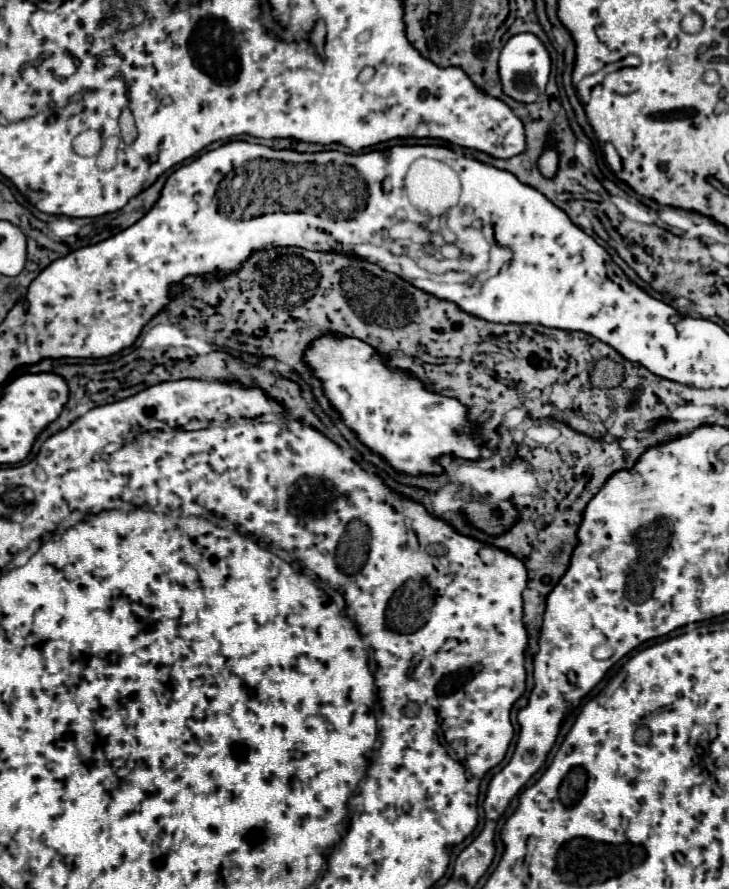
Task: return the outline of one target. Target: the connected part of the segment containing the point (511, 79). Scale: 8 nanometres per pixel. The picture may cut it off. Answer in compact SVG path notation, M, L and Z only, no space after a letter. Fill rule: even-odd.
M520 33L520 35L514 35L504 45L500 55L500 79L502 79L502 87L506 95L510 95L512 99L520 103L532 103L544 93L548 75L550 75L550 57L546 47L536 35Z

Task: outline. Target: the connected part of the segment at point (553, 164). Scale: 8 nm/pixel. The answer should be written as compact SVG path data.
M548 149L548 151L540 157L538 167L540 167L540 173L542 173L544 177L554 177L556 171L558 171L558 155L556 155L556 151Z

